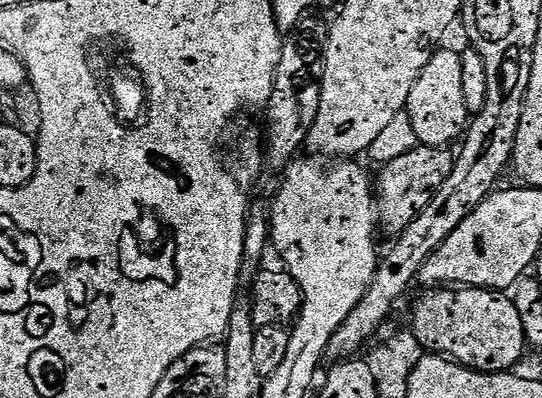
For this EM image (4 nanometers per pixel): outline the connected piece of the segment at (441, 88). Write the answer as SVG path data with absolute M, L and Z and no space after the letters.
M446 48L436 50L410 91L406 111L421 145L451 146L451 141L459 142L463 138L470 124L466 95L462 92L462 56Z

